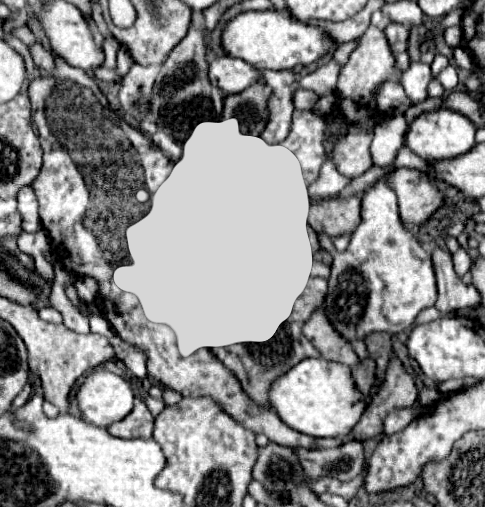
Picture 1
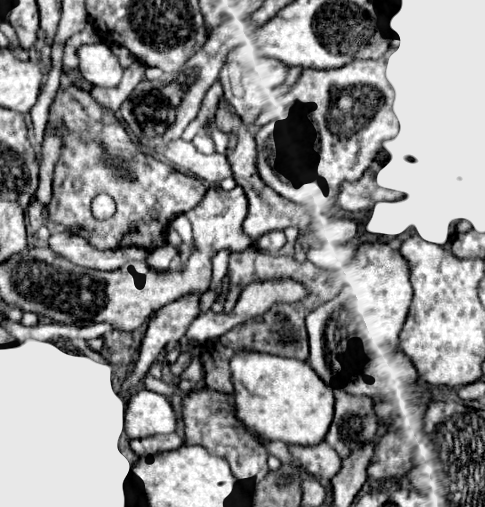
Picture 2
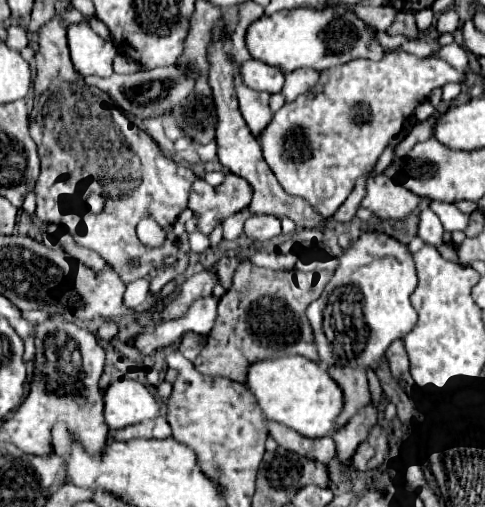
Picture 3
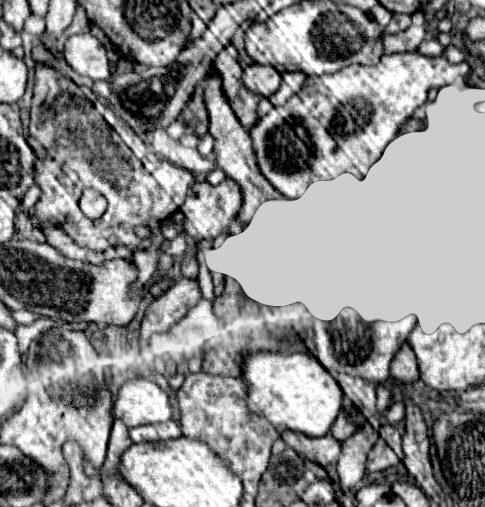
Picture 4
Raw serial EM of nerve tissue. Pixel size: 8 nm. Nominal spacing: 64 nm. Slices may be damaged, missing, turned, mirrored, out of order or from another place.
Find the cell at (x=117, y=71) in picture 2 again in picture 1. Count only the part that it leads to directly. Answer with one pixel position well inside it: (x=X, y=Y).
(x=68, y=32)

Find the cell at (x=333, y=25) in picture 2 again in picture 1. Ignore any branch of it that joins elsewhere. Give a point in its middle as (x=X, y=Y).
(x=269, y=40)

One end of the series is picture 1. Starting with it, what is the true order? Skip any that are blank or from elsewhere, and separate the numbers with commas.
1, 3, 4, 2

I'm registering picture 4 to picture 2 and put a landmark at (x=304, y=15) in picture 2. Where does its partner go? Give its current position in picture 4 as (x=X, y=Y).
(x=302, y=23)

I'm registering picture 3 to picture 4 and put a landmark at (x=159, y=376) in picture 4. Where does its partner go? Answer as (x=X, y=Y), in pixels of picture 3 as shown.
(x=154, y=379)

